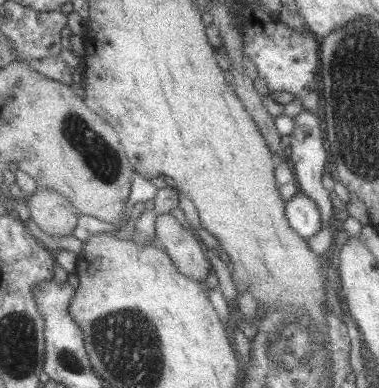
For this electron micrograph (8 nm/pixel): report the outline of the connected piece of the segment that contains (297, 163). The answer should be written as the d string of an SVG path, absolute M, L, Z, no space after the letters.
M301 110L294 119L294 125L289 135L290 146L287 149L288 163L292 167L295 180L297 181L298 191L303 193L308 199L311 199L320 212L320 222L322 228L326 228L334 219L335 210L328 197L329 191L324 187L323 178L327 173L324 171L324 163L328 159L324 143L322 143L322 131L320 129L320 119L306 110Z

